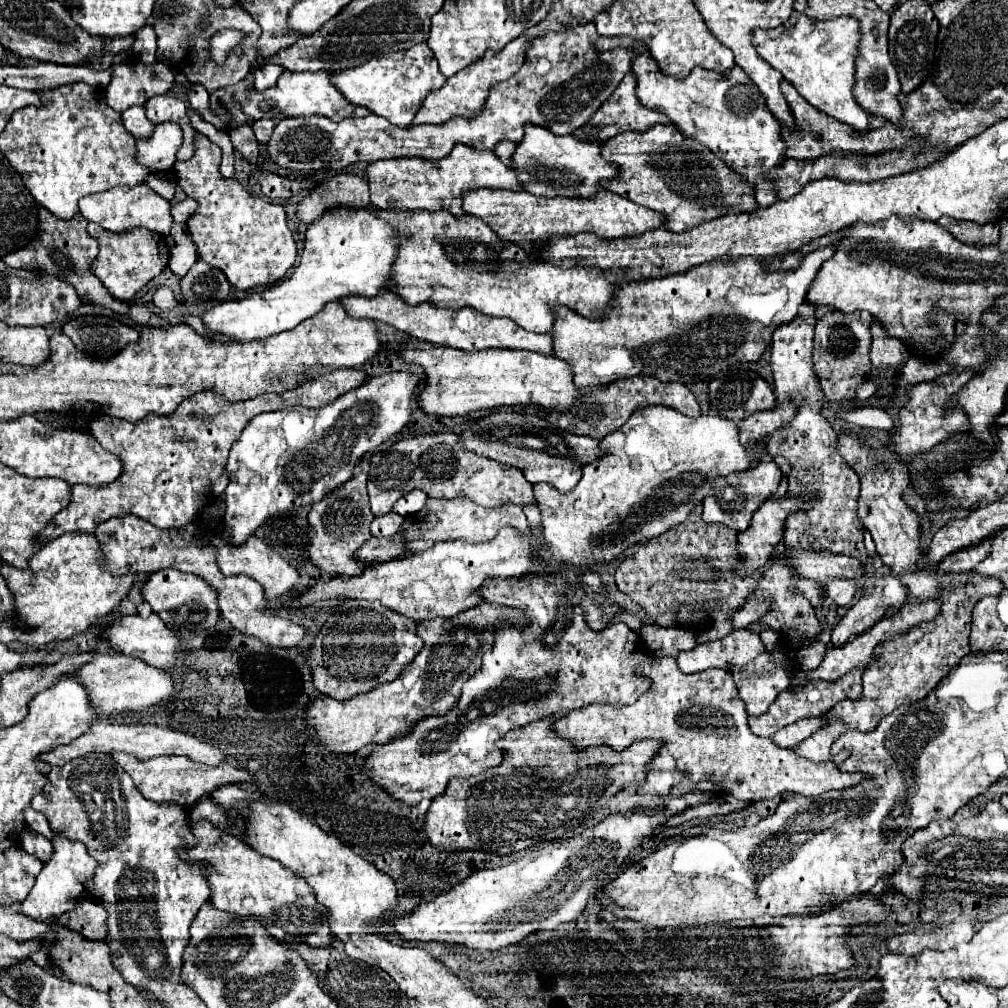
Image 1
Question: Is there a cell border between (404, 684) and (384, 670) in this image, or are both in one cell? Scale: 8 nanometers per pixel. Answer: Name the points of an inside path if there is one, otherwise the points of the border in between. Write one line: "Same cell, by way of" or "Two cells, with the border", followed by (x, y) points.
Two cells, with the border (355, 697), (358, 694), (368, 693), (383, 683), (397, 679), (401, 671), (409, 663), (413, 662), (413, 659), (415, 659), (422, 648)

